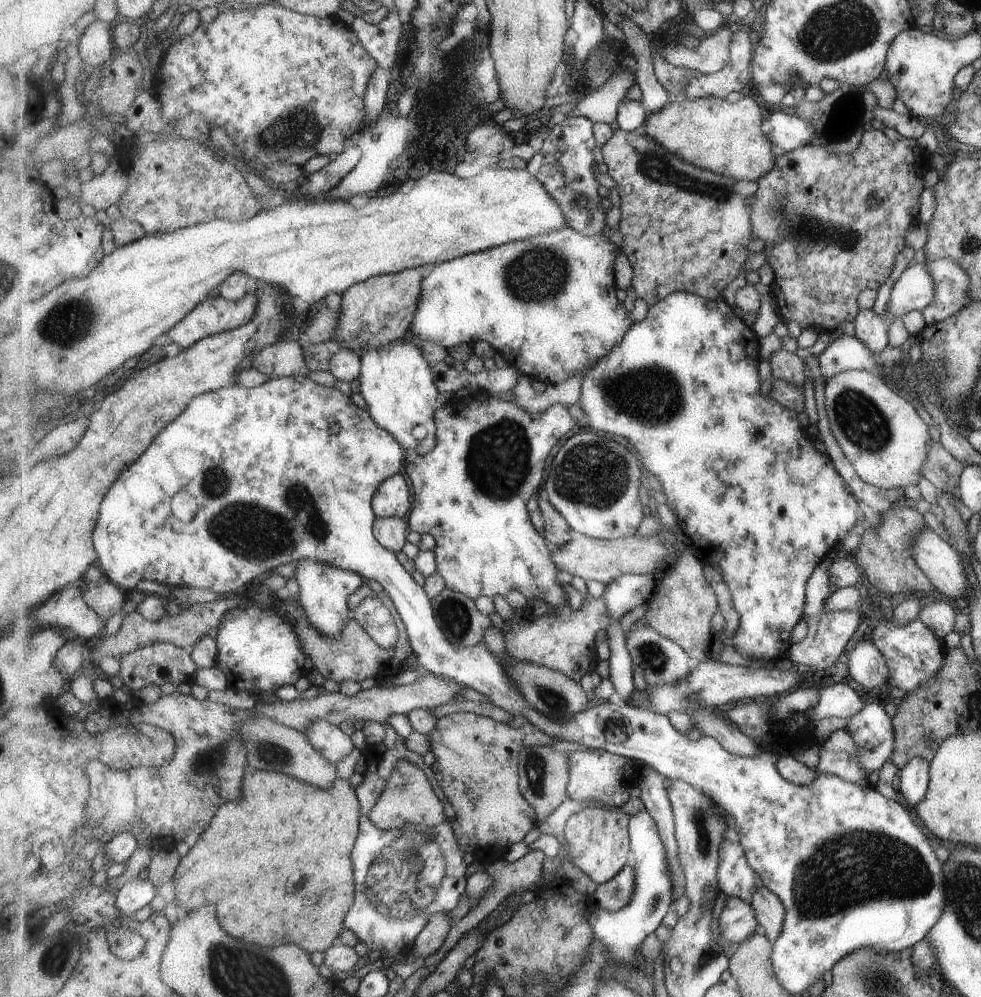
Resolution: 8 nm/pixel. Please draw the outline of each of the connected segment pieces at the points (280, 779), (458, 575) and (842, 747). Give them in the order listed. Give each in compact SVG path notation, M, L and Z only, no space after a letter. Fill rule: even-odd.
M253 769L247 770L243 788L243 800L223 804L209 830L181 858L173 877L178 902L187 912L209 902L217 904L221 926L241 940L271 948L295 942L309 954L326 952L344 932L346 917L356 900L352 853L361 823L356 790L340 777L332 788L318 788L281 772Z
M478 394L472 396L469 401L464 401L461 398L452 398L444 405L439 406L436 410L436 424L437 424L437 443L435 448L425 455L418 454L418 451L406 458L406 473L413 483L412 490L414 493L414 508L407 518L410 529L421 534L429 534L433 537L435 546L433 552L437 556L438 570L445 578L446 586L457 593L469 596L473 601L477 600L479 596L485 596L493 599L493 596L507 596L507 592L519 590L522 594L527 596L529 602L535 602L537 599L548 603L550 610L559 610L561 606L567 604L569 596L565 592L565 588L559 584L557 580L557 566L553 562L553 547L548 541L536 530L536 526L532 522L531 514L529 514L528 503L534 498L537 490L542 490L543 484L546 480L547 458L551 454L551 450L559 444L561 438L569 436L569 432L575 428L577 420L571 416L569 408L565 404L553 404L551 408L547 408L545 414L541 414L541 418L533 418L525 408L517 406L514 402L497 400L493 395Z
M843 729L835 730L821 742L821 762L817 772L827 772L852 784L869 786L868 776L857 764L857 754L852 737Z

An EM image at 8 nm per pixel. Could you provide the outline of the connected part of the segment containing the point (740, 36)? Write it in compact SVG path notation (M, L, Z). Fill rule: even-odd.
M741 28L741 32L735 31L731 38L731 60L729 64L712 74L696 74L689 78L683 87L683 98L699 99L715 96L725 99L731 92L743 90L749 82L753 81L753 58L755 48L755 36L751 40L749 34L745 34L747 28Z

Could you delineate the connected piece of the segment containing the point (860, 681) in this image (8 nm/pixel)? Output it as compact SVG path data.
M859 640L847 654L849 676L863 689L873 690L887 684L887 662L871 641Z

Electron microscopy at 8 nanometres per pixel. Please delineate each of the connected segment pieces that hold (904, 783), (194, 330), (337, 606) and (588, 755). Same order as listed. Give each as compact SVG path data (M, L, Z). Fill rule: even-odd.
M914 757L899 771L899 791L907 803L915 807L928 791L931 766L927 760Z
M254 289L245 298L235 302L226 300L222 295L214 298L207 296L207 299L203 300L193 312L185 316L185 319L181 320L181 322L177 322L168 331L169 338L182 350L190 348L193 344L205 339L207 336L220 334L221 332L240 328L242 325L248 324L255 318L257 308L259 307L259 298L257 298L257 292Z
M305 558L295 562L294 579L300 589L298 598L307 610L313 626L325 632L325 636L341 636L345 622L352 620L352 610L348 606L349 596L363 586L363 578L357 572Z
M600 749L577 750L568 752L570 781L568 795L574 800L601 800L603 804L609 804L614 808L623 806L627 800L631 800L631 788L638 787L638 772L642 768L633 759L623 757Z

